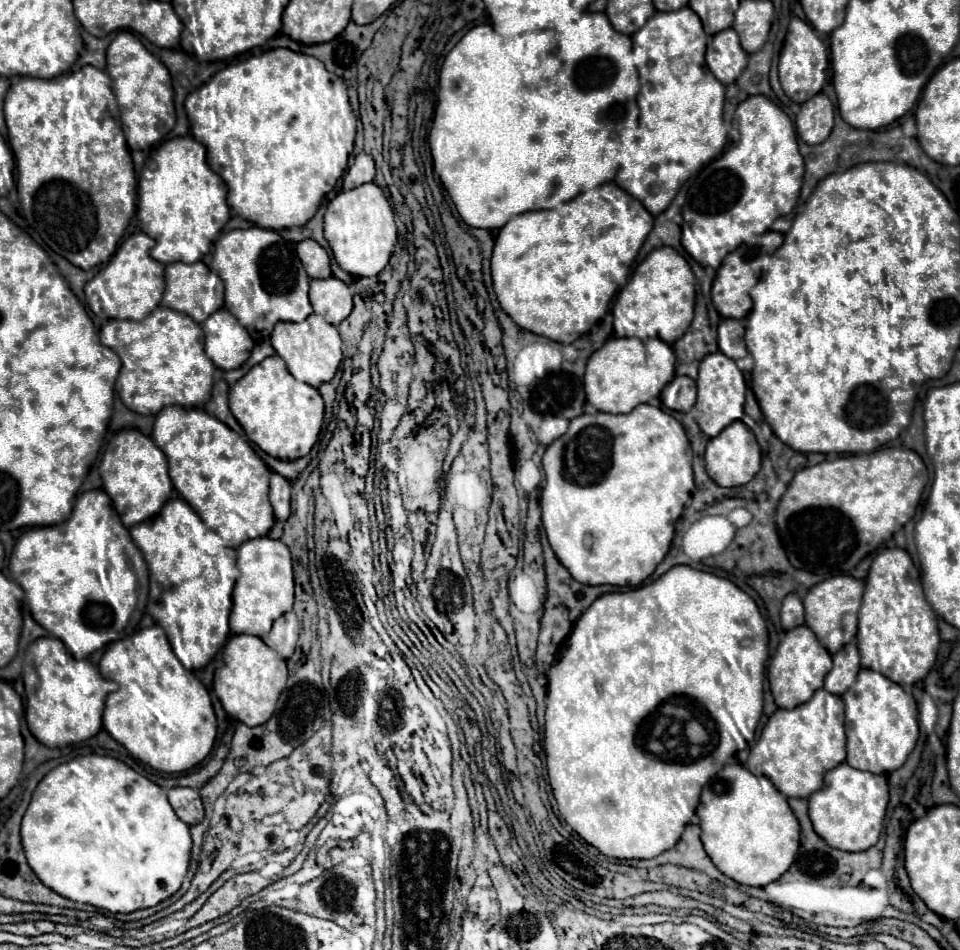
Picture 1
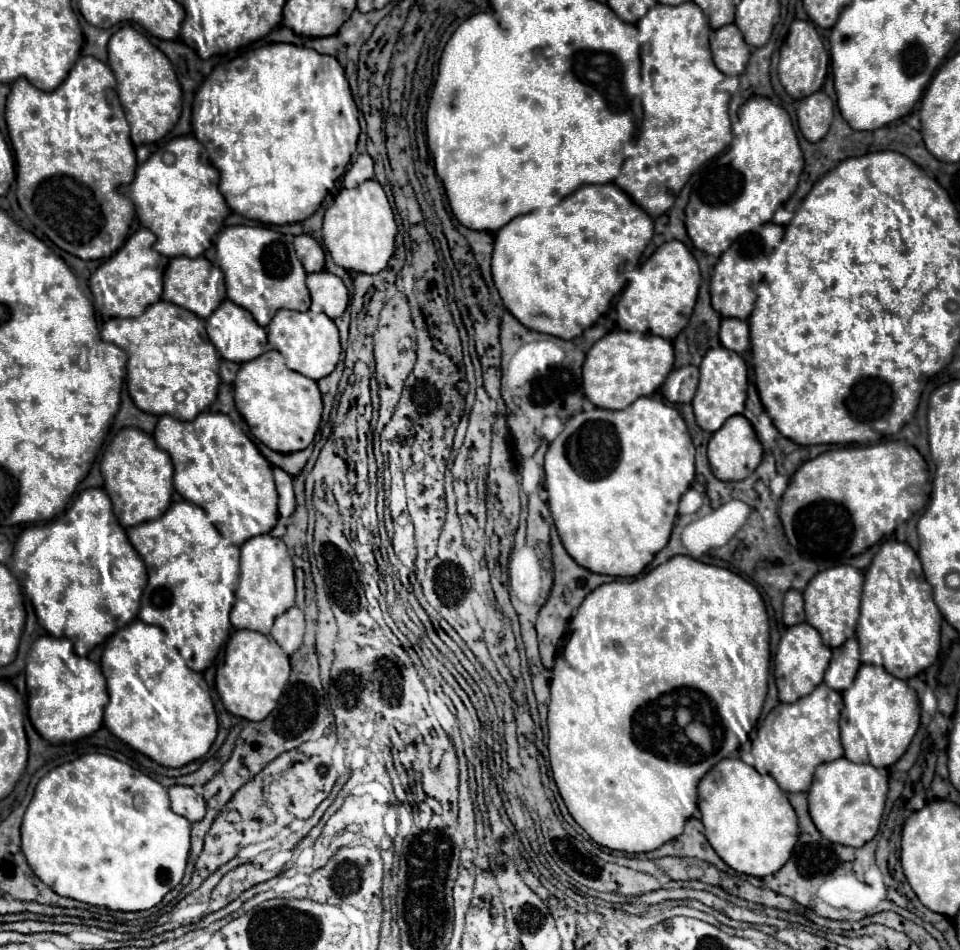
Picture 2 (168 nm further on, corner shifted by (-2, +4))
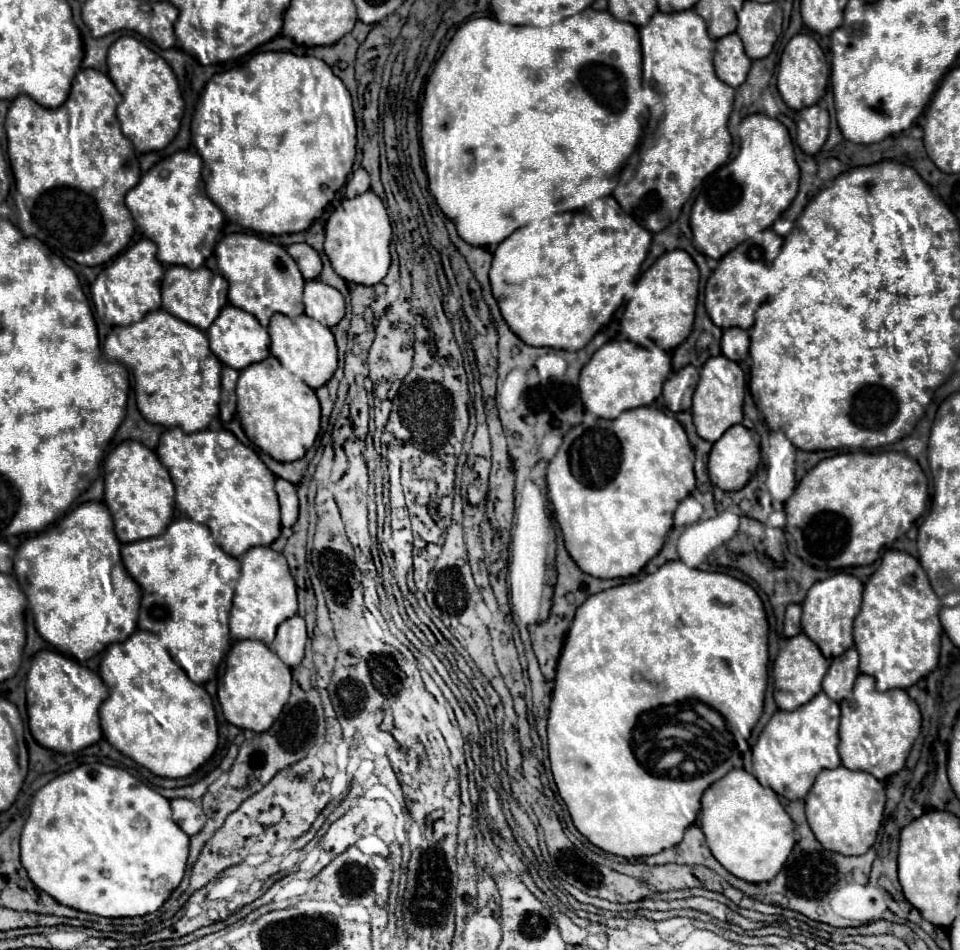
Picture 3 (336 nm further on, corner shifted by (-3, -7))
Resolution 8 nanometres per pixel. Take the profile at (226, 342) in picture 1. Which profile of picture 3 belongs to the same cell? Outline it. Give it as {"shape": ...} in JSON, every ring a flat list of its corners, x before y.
{"shape":[[225,305,223,311,219,313,219,317,215,319,215,323,207,329,207,337,211,343,211,351,217,355,219,361,223,361,223,365,233,367,237,371,259,363,263,359,269,357,269,335,267,329,259,325,259,321,247,313,247,311,239,311,233,305]]}

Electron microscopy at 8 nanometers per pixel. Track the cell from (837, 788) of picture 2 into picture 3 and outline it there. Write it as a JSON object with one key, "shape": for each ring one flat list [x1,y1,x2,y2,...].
{"shape":[[843,765,825,769,817,775,807,799,807,821,823,847,841,855,863,855,877,839,877,831,885,809,885,787,873,775,851,771]]}

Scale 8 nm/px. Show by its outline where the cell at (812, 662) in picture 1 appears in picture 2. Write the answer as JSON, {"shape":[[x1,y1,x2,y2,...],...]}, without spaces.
{"shape":[[806,622,790,626,782,636,774,658,774,678,776,678,780,702,794,702,810,694,822,682,824,670,830,664,830,656,832,656,832,650,822,644,822,638,816,628,812,628]]}

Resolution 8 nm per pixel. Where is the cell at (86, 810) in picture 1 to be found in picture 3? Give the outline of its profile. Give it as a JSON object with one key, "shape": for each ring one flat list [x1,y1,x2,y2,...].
{"shape":[[103,763,81,765,41,787,21,831,21,863,29,879,55,901,101,917,155,913,179,887,189,855,189,835,173,821,169,801,129,775]]}

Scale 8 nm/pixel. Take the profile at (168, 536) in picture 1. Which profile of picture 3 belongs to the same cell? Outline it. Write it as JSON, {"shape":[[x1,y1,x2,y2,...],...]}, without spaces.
{"shape":[[187,517,175,519,159,537,125,543,121,557,143,591,139,629,155,633,193,683,205,685,215,679,217,667,231,647,227,621,233,581,241,571,239,561,221,549,209,527]]}

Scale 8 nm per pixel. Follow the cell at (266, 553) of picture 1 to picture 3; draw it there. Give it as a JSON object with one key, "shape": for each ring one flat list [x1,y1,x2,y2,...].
{"shape":[[251,547,251,551,241,557,241,577,235,581,235,597,229,615,231,637,257,639,271,645,277,627,295,613,297,589,283,553,277,553,271,547]]}

